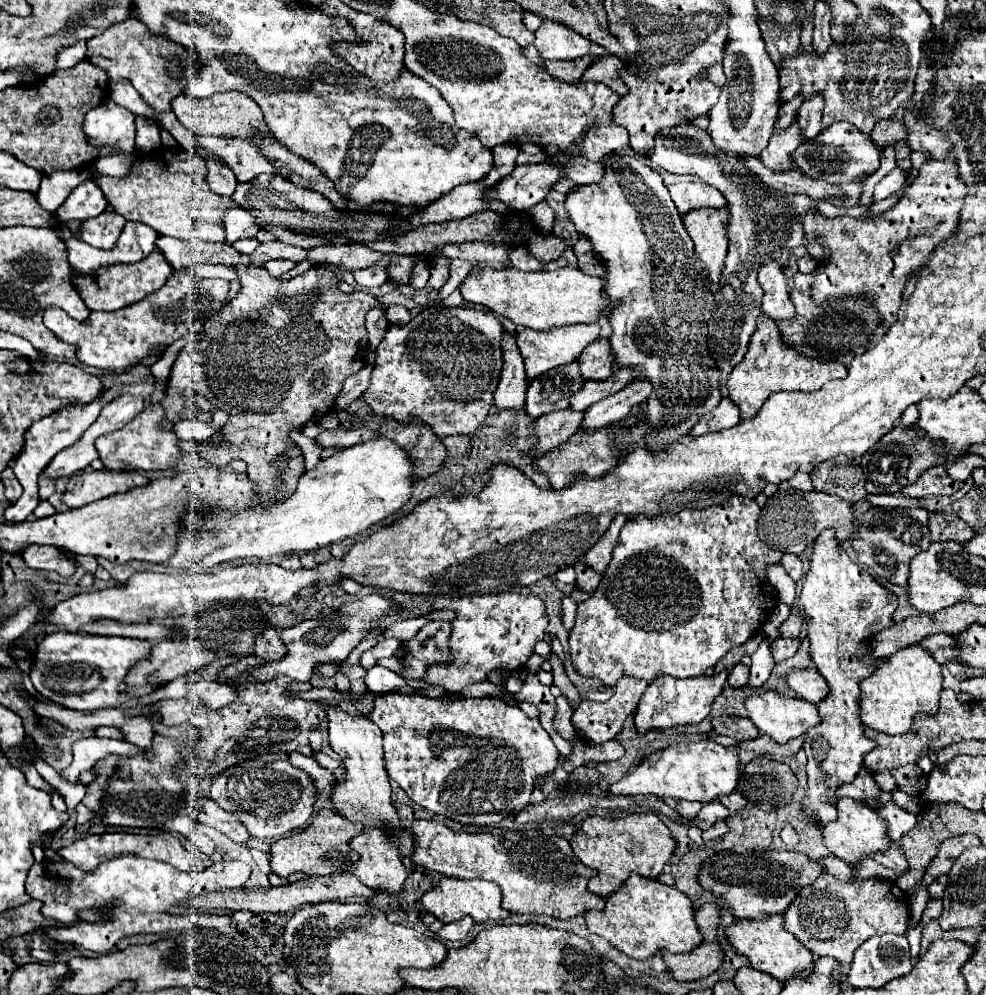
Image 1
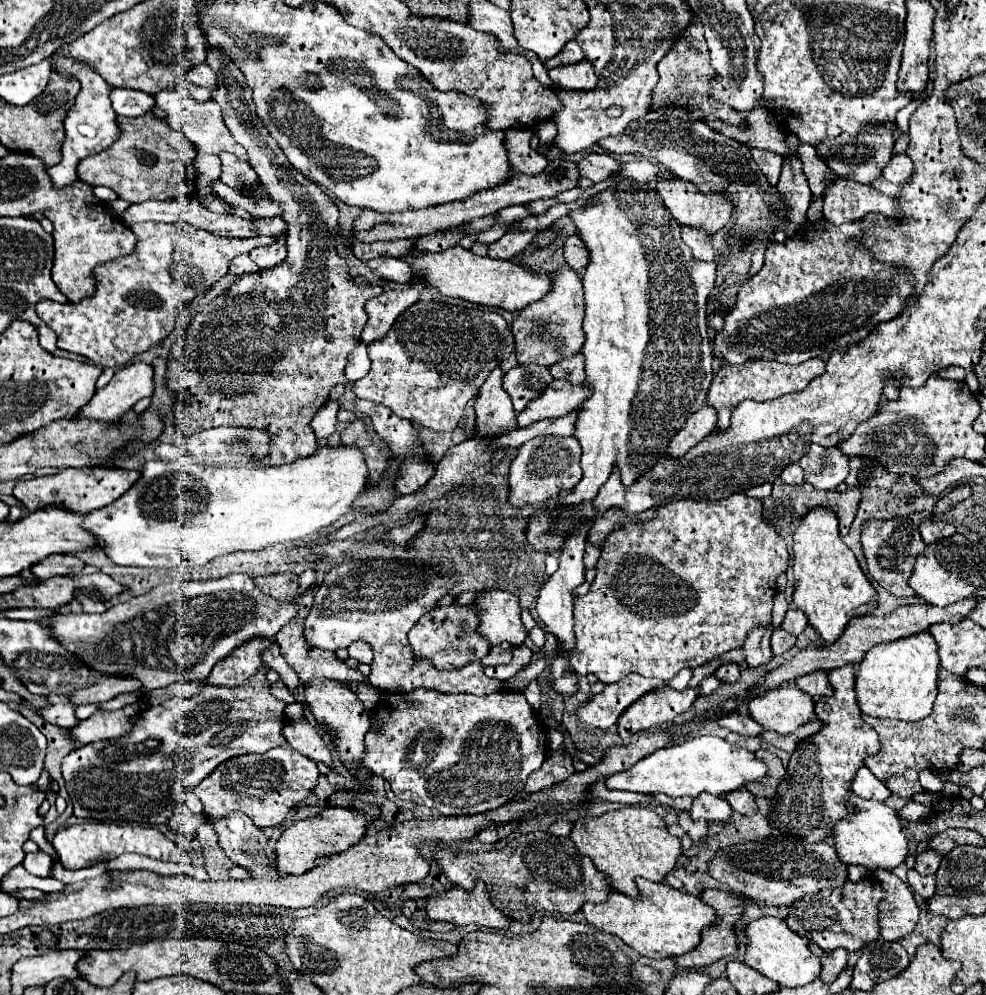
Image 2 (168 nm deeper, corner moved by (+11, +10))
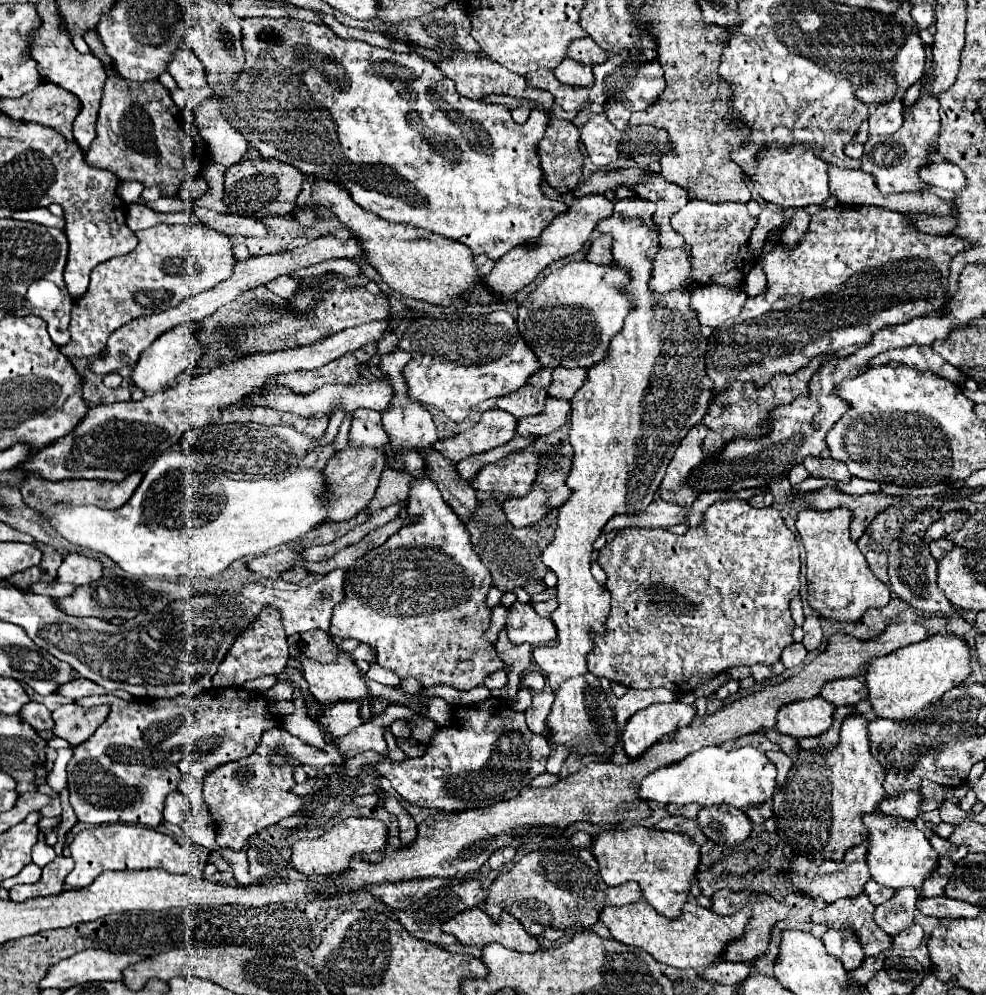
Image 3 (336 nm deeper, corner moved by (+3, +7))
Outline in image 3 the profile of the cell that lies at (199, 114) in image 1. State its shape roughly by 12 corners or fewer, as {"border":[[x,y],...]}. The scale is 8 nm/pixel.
{"border":[[178,48],[166,68],[184,90],[206,86],[192,48]]}

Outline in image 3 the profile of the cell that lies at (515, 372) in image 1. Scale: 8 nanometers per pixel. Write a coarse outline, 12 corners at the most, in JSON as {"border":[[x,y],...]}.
{"border":[[488,410],[472,430],[438,440],[452,462],[508,444],[516,418]]}

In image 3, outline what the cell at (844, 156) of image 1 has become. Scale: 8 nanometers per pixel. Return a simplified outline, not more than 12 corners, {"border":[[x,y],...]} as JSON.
{"border":[[918,98],[892,136],[868,138],[862,170],[884,194],[926,192],[940,116]]}

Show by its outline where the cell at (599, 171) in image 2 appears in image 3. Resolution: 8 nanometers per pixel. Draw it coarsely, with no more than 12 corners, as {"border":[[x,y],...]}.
{"border":[[662,176],[630,186],[654,200],[652,222],[662,246],[682,246],[670,218],[690,202],[688,190]]}

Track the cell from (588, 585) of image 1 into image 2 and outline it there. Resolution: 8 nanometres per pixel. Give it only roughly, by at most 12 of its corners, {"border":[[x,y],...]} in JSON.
{"border":[[585,545],[584,566],[592,569],[596,566],[601,549]]}

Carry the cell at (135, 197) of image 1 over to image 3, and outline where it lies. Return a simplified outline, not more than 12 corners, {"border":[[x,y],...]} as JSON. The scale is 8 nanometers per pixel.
{"border":[[106,68],[86,162],[174,196],[204,160],[194,114],[158,80]]}

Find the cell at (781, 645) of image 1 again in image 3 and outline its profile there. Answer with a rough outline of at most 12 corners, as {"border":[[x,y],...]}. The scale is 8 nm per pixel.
{"border":[[794,642],[782,652],[782,664],[790,670],[806,658],[804,644]]}

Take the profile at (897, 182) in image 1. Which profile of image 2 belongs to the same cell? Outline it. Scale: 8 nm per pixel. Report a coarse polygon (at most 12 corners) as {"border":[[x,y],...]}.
{"border":[[894,155],[882,169],[882,179],[904,183],[912,163],[908,155]]}

